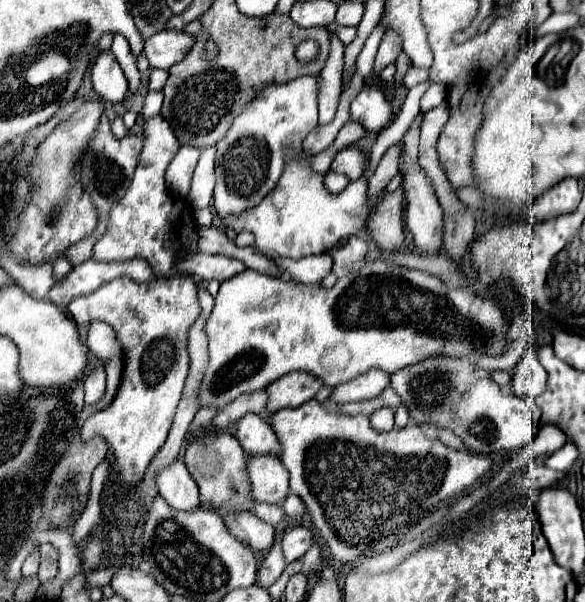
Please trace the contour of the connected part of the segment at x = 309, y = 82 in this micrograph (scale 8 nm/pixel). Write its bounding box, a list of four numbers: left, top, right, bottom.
[213,76,319,218]

